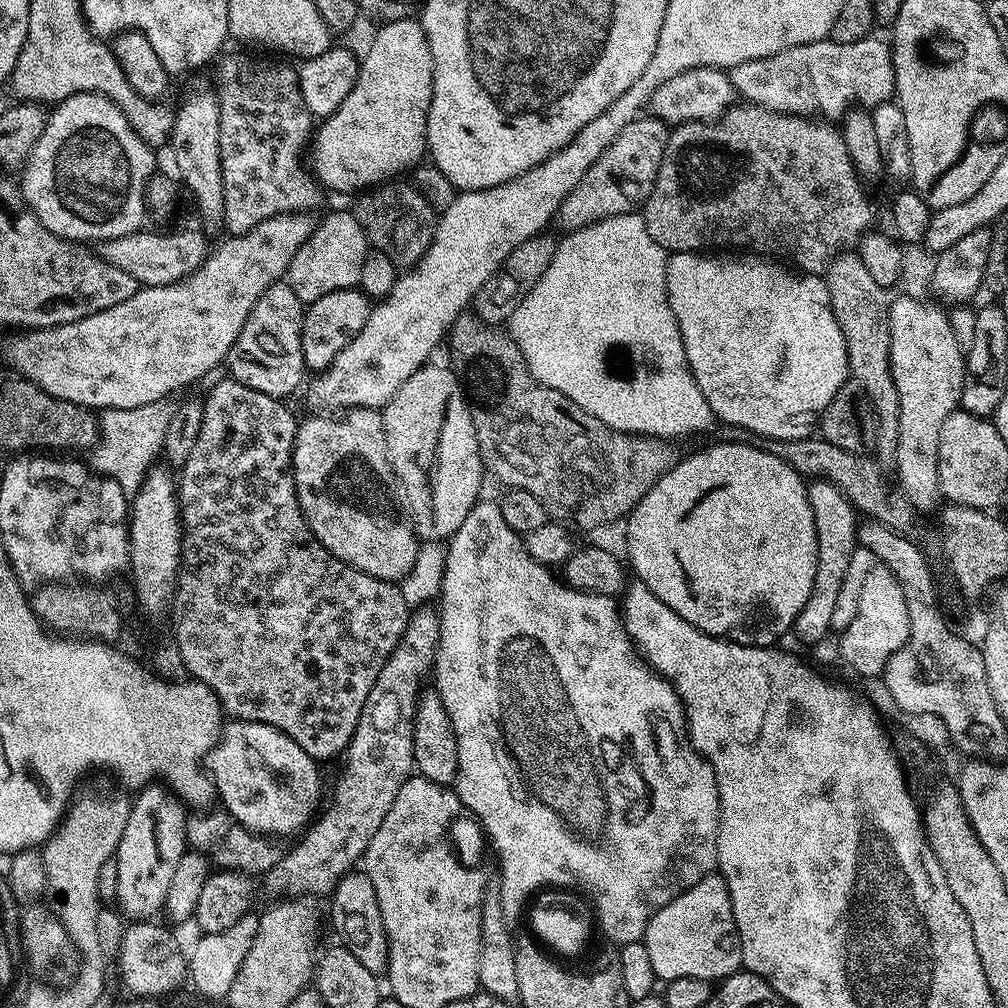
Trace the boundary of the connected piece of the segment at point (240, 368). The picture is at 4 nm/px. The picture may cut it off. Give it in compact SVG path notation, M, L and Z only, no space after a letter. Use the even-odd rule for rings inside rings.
M286 282L271 284L262 298L258 298L254 310L250 310L246 326L242 326L234 346L228 351L226 368L231 379L250 386L250 390L262 390L262 394L277 398L288 398L300 383L303 385L306 377L302 358L302 322L305 311L306 306Z

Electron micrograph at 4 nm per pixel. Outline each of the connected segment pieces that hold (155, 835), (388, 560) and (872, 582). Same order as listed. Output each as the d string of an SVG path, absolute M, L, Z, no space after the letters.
M153 782L139 789L135 796L132 813L114 857L118 866L115 903L129 921L144 922L164 907L174 869L186 851L184 828L188 816L184 801L163 783Z
M350 408L343 414L312 415L316 416L299 421L292 451L292 473L298 502L310 530L318 542L322 542L322 546L326 546L326 550L330 550L330 554L342 562L379 580L404 580L414 566L421 541L411 519L405 518L402 512L400 517L400 512L392 501L394 477L388 457L383 415L374 408Z
M883 566L870 570L862 586L858 614L854 614L854 622L839 633L841 658L858 675L879 677L886 662L890 662L909 634L910 614L906 610L906 594L902 594L902 586L898 586L898 578L894 578L892 571Z

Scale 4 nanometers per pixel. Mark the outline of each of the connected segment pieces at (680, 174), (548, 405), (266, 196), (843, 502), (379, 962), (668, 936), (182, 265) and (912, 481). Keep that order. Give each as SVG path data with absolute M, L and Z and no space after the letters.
M740 102L729 108L717 120L691 120L689 124L677 124L671 129L662 166L654 182L654 190L650 190L648 201L642 209L642 219L646 222L650 238L654 238L654 242L658 242L658 246L662 246L669 254L701 250L747 250L752 254L787 262L804 274L820 274L827 269L841 250L859 245L873 227L871 224L876 220L876 208L872 205L872 200L864 187L866 187L865 181L858 175L841 129L835 123L806 116L785 116L783 112L771 112L768 108L761 108L759 104Z
M461 314L450 329L451 340L452 361L450 361L450 367L459 376L460 385L464 387L464 394L468 397L468 408L472 411L472 421L478 438L478 450L485 469L491 475L493 472L504 483L504 486L526 490L526 494L534 494L534 498L538 498L538 502L542 502L542 506L548 511L549 517L553 521L571 526L576 530L600 528L603 524L614 523L615 520L623 521L629 512L635 510L636 503L652 489L654 482L658 482L658 478L666 475L682 459L682 452L676 449L677 445L673 441L658 440L654 436L632 436L629 432L619 432L616 427L606 425L598 418L594 418L594 414L586 414L586 410L582 410L582 406L570 402L570 398L566 398L566 394L558 394L558 390L550 390L539 384L530 374L522 350L513 342L511 335L503 327L479 320L474 314Z
M244 52L221 55L216 66L214 95L220 107L220 153L224 183L222 223L229 228L227 231L240 236L258 226L258 222L266 222L266 218L291 212L311 213L312 208L320 204L322 185L306 167L306 149L314 136L314 118L306 102L302 102L297 69L288 64L275 64L272 60L259 60Z
M813 479L808 484L808 497L810 510L814 510L814 530L818 534L818 570L814 578L814 590L810 590L810 598L806 598L806 606L802 606L798 614L794 632L806 643L816 644L827 632L833 631L832 619L838 590L842 587L842 578L846 578L850 557L858 546L858 512L852 507L851 500L828 480Z
M363 870L347 872L332 892L330 903L332 903L332 924L336 927L337 934L344 939L341 940L343 947L348 948L350 954L354 954L354 958L358 958L358 962L362 962L362 966L366 966L366 970L377 974L387 973L388 935L384 929L382 914L378 910L378 894L374 894L374 886L370 882L368 873Z
M713 874L702 878L702 882L659 908L646 926L643 941L658 979L702 978L723 982L741 971L742 946L724 877Z
M141 230L131 232L118 238L99 241L98 254L110 266L118 266L118 270L126 270L133 276L137 285L145 288L166 286L184 280L198 266L204 263L210 251L210 243L200 232L168 232L159 236L156 232Z
M900 296L888 306L890 370L898 390L900 407L894 465L896 476L900 479L900 491L920 514L932 507L935 509L942 500L938 478L938 434L942 434L942 422L960 408L966 375L965 349L954 336L949 313L939 303L936 304L919 300L916 296Z

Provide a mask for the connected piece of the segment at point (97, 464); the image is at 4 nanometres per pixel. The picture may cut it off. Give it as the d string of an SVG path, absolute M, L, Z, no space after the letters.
M168 400L147 403L134 410L105 409L99 417L100 439L91 449L93 471L109 476L122 486L125 493L134 496L144 481L146 473L155 463L154 458L163 451L166 430L175 412L175 405Z

